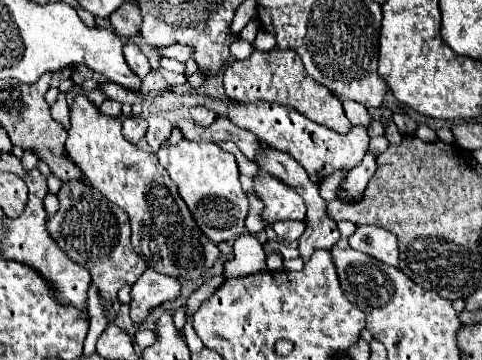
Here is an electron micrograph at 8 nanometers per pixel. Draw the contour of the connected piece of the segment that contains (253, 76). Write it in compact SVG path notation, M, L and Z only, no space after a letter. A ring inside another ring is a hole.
M255 49L247 59L233 61L225 69L223 87L225 87L225 95L229 99L237 99L237 101L265 99L265 101L273 101L273 103L293 107L295 111L299 111L307 119L311 119L319 125L325 125L325 127L329 127L337 133L347 133L351 129L351 123L345 117L341 101L329 89L325 89L323 85L319 85L317 81L313 81L305 73L301 59L291 49L287 49L287 51L273 49L273 51L267 51L267 53Z

